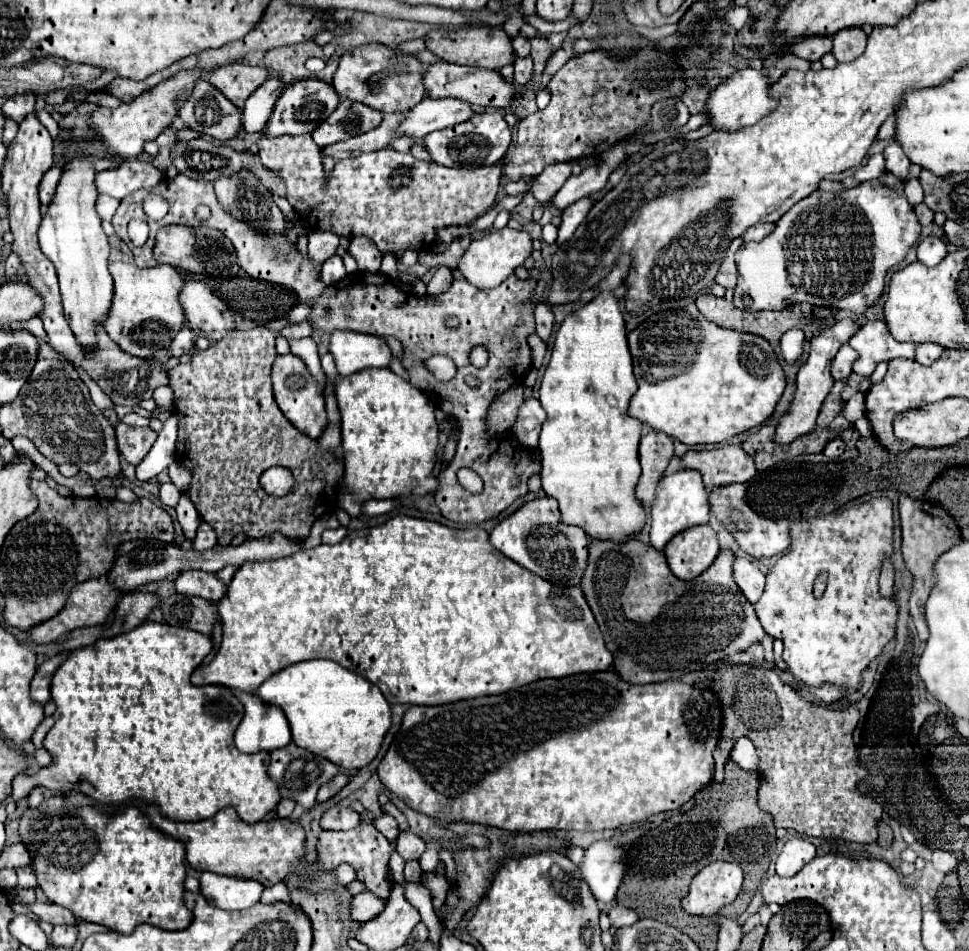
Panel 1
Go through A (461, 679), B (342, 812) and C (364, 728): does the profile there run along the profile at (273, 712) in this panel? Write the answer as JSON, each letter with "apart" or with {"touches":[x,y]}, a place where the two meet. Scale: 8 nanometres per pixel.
{"A":{"touches":[243,690]},"B":"apart","C":{"touches":[281,709]}}

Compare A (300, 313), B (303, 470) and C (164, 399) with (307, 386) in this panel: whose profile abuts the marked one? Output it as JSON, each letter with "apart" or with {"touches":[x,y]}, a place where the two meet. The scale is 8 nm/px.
{"A":"apart","B":{"touches":[280,408]},"C":"apart"}

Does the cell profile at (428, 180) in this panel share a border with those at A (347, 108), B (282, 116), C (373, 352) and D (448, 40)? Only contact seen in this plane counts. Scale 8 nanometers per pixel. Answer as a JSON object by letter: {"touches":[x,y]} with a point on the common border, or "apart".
{"A":{"touches":[314,141]},"B":{"touches":[284,135]},"C":"apart","D":"apart"}

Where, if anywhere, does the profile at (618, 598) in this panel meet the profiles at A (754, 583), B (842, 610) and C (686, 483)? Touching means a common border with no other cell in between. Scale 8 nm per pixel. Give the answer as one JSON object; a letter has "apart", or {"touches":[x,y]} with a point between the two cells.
{"A":{"touches":[738,586]},"B":{"touches":[758,619]},"C":{"touches":[655,548]}}

